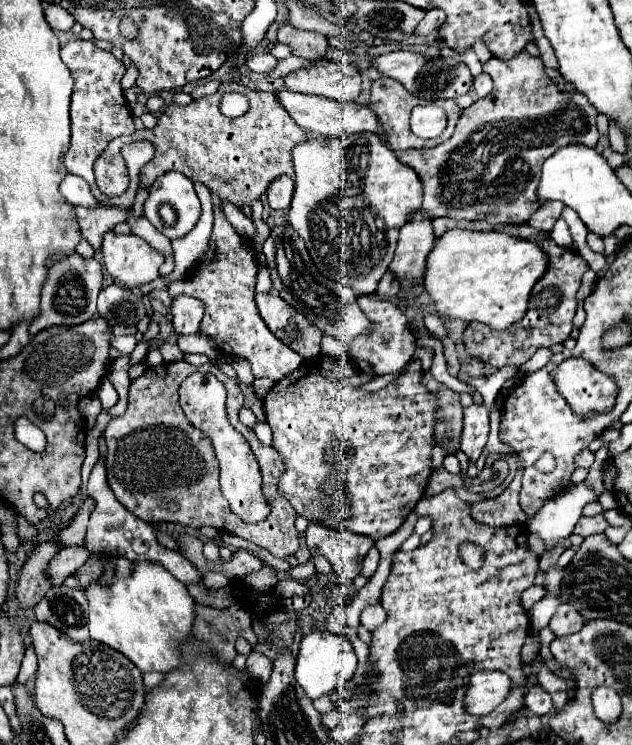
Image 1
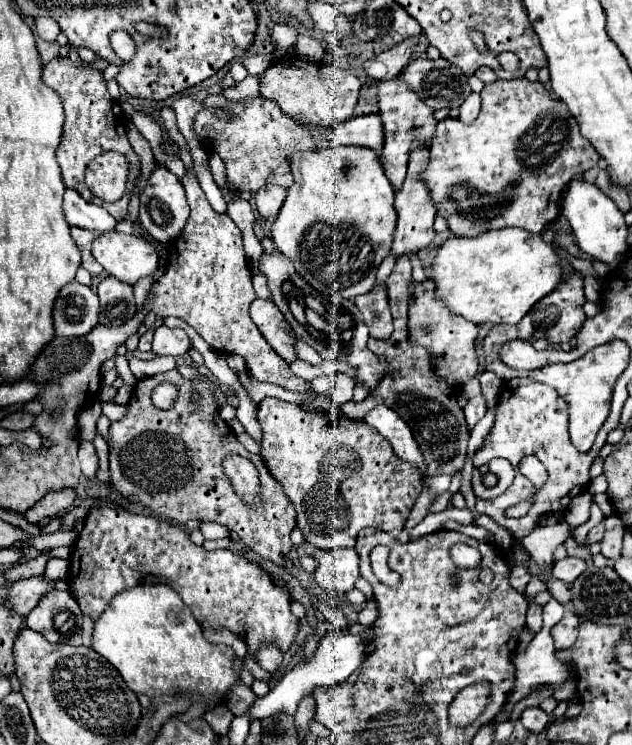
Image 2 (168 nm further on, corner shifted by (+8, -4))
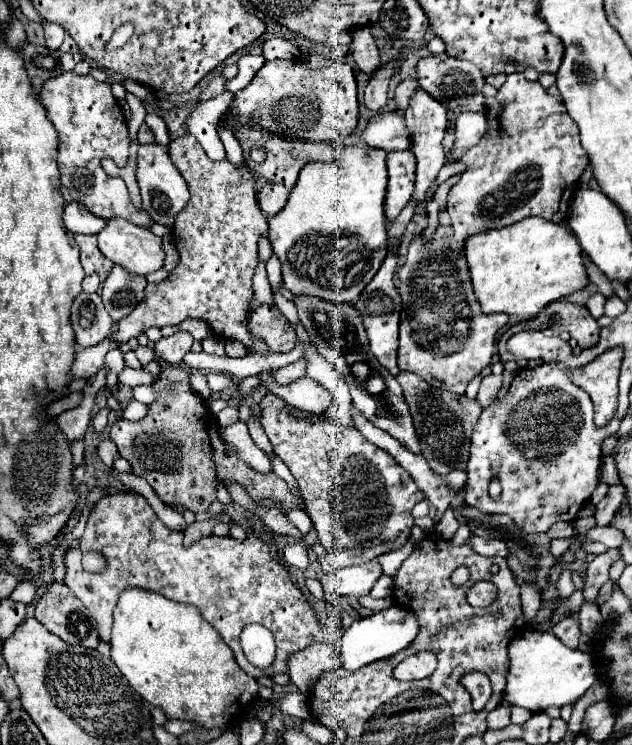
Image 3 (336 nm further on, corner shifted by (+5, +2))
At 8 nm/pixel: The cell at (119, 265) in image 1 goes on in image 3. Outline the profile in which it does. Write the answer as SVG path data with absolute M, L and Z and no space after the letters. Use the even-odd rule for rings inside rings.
M110 219L106 221L106 227L98 233L98 247L104 253L106 259L114 261L116 265L122 265L126 271L134 275L148 275L162 267L164 263L164 249L162 249L162 237L156 237L150 229L138 227L126 219Z

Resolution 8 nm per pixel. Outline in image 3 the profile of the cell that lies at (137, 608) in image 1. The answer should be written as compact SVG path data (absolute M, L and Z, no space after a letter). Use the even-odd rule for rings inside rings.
M126 589L120 595L120 601L114 609L114 627L112 627L112 661L128 679L132 689L140 693L148 703L160 707L166 713L166 719L184 719L198 723L204 729L236 727L248 711L252 709L258 697L258 683L246 675L234 659L232 649L220 639L218 631L200 615L192 605L178 603L152 593L146 589Z

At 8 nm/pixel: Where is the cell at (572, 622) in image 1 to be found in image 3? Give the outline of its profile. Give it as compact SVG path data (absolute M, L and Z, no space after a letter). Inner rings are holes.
M564 617L560 623L556 623L552 627L552 631L566 647L572 647L572 649L578 647L578 641L580 641L582 633L580 633L580 627L578 627L574 617Z

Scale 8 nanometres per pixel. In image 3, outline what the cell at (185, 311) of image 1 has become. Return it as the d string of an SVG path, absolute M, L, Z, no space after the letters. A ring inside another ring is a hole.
M174 333L172 337L162 337L156 345L154 345L154 351L156 351L156 357L160 361L164 361L166 365L180 365L184 355L190 351L194 339L190 333Z

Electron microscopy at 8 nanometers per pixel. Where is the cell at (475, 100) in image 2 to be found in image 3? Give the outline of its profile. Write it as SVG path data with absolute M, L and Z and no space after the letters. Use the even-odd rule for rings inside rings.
M460 113L456 119L456 139L454 139L454 147L450 151L450 157L454 161L460 159L460 155L464 155L464 151L468 151L468 147L474 147L486 131L486 115L484 113Z

